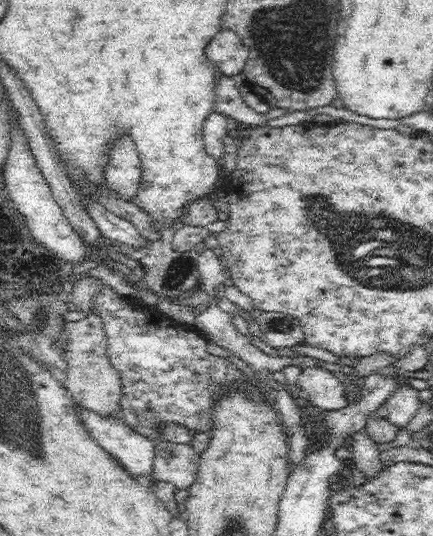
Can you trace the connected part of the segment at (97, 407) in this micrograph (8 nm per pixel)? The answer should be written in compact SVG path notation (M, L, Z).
M91 309L88 316L76 321L62 320L58 324L56 345L60 349L66 373L64 388L69 397L80 406L100 414L121 415L119 401L122 396L122 379L108 354L107 332L100 313Z

